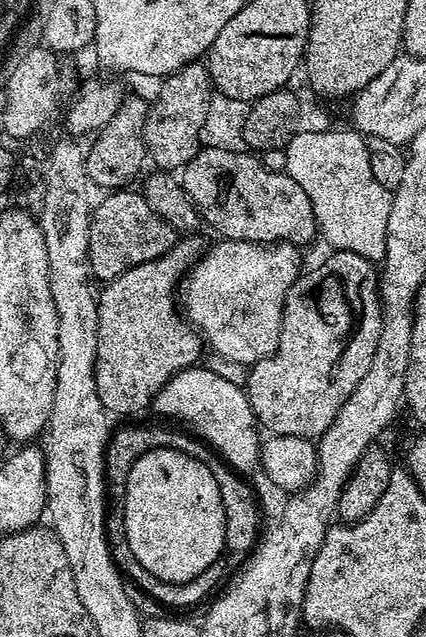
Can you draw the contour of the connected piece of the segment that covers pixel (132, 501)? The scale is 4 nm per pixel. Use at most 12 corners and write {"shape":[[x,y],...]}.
{"shape":[[152,448],[125,483],[131,554],[163,582],[222,559],[219,482]]}

